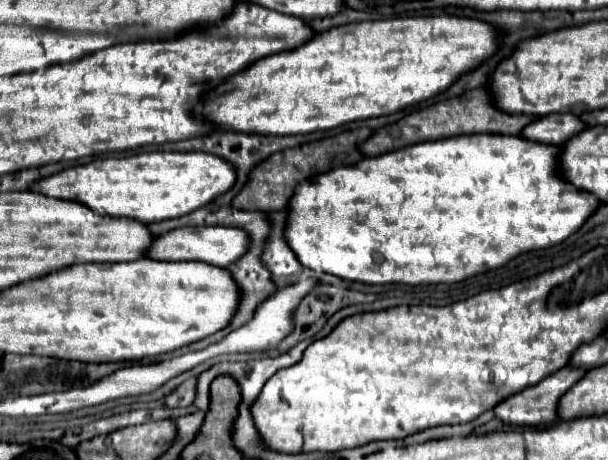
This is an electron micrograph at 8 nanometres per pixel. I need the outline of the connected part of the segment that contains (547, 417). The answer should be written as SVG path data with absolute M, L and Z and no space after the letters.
M564 367L562 371L556 371L554 375L548 375L546 379L542 379L540 383L526 387L514 395L510 395L508 399L504 399L502 403L498 403L494 407L494 413L498 419L502 419L504 423L512 423L512 425L530 425L530 427L538 427L542 423L554 423L558 419L558 401L560 397L574 385L578 383L578 379L582 379L582 375L586 375L586 371L578 371L576 367Z

